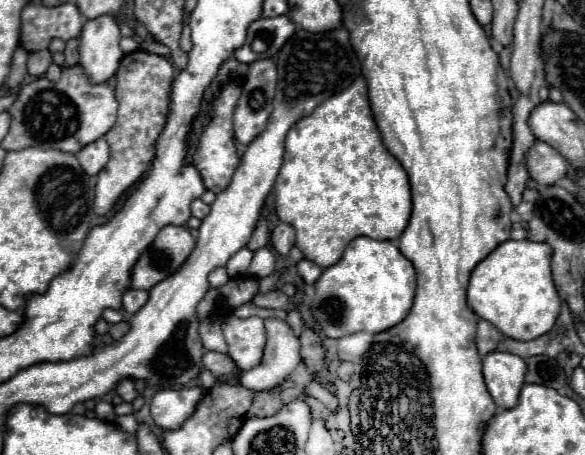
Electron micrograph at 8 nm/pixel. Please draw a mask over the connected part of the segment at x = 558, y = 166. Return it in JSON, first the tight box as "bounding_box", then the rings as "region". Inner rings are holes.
{"bounding_box":[527,141,569,185],"region":[[[537,141],[527,155],[527,169],[531,179],[539,185],[555,185],[569,175],[569,163],[551,145]]]}

